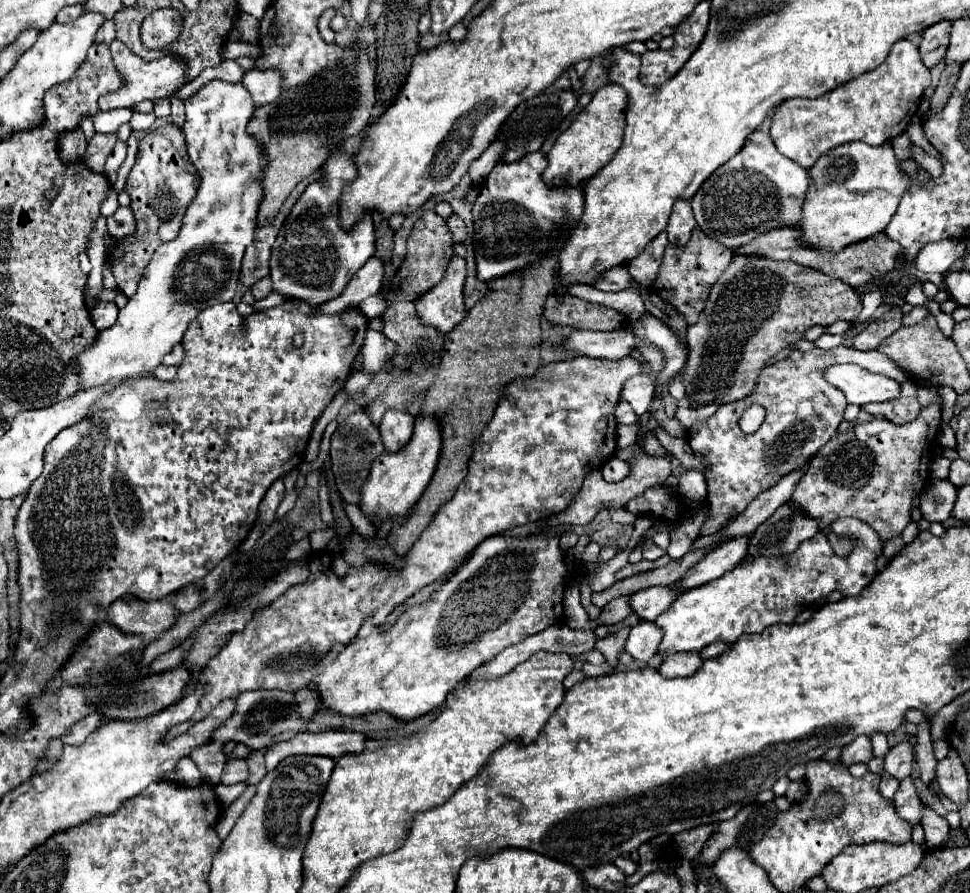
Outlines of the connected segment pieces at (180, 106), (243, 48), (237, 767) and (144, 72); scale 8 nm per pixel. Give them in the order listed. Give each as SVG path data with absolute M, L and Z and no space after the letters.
M172 99L172 123L174 125L178 125L178 127L182 127L182 123L184 123L184 101L182 99Z
M228 41L222 49L222 59L238 59L238 57L254 57L258 55L260 47L250 45L246 41Z
M228 759L222 773L222 783L232 785L248 779L248 763L246 759Z
M114 39L110 43L110 51L112 51L114 67L122 75L122 87L118 91L106 93L98 99L100 111L112 111L118 107L132 107L144 99L156 101L156 99L162 99L162 97L178 91L184 85L182 83L182 63L178 63L178 59L170 59L170 55L166 59L156 59L156 61L148 63L144 59L138 59L138 55L134 55L130 49L126 49L126 45L120 43L118 39Z

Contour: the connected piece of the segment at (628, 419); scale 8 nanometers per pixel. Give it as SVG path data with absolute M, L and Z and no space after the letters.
M620 399L620 401L618 401L618 407L616 407L616 419L618 419L618 423L622 423L622 425L636 425L638 415L632 411L632 407L630 407L628 401Z

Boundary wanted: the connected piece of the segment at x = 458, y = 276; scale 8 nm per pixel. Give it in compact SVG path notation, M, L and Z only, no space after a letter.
M454 255L446 267L442 281L414 299L418 317L424 325L430 325L442 333L452 331L466 315L462 301L462 285L466 279L466 263Z

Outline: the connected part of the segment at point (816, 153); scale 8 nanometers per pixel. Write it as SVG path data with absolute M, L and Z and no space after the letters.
M900 39L880 67L862 73L816 99L790 99L780 103L772 117L772 141L782 155L794 159L806 169L810 169L822 153L846 141L882 145L902 133L902 121L906 131L928 85L930 71L922 63L918 47L908 39Z

